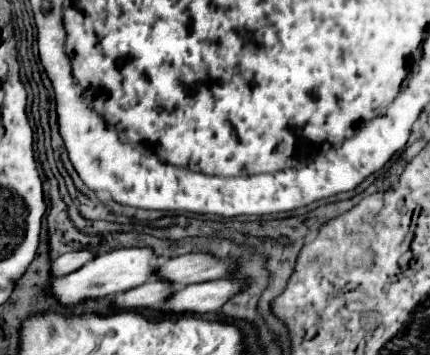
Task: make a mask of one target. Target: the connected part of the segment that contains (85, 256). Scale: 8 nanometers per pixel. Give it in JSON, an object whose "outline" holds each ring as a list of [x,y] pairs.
{"outline":[[[73,251],[73,253],[65,253],[65,255],[57,257],[57,259],[53,259],[53,265],[51,265],[53,277],[63,277],[67,273],[73,273],[73,271],[77,271],[79,267],[83,267],[85,263],[89,263],[95,257],[97,257],[97,253],[93,253],[93,251]]]}

